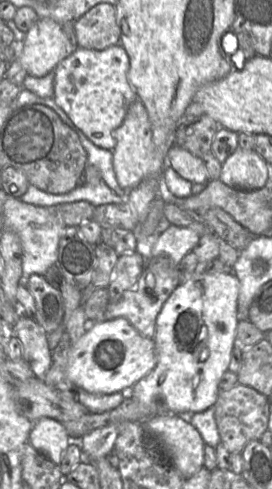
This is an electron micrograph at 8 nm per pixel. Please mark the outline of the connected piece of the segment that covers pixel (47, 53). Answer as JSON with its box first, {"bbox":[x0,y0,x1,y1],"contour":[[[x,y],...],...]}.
{"bbox":[18,18,68,77],"contour":[[[39,18],[26,32],[18,59],[29,75],[43,77],[67,55],[68,39],[62,25],[50,18]]]}

